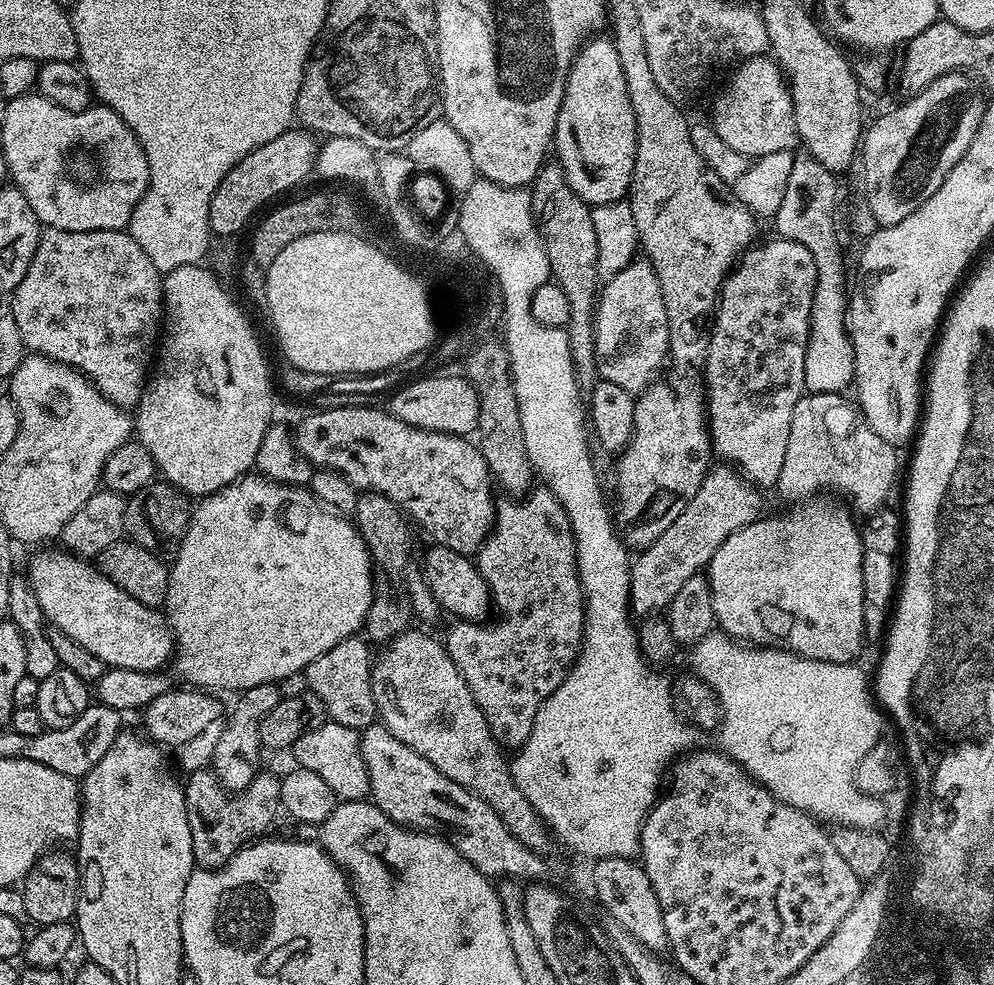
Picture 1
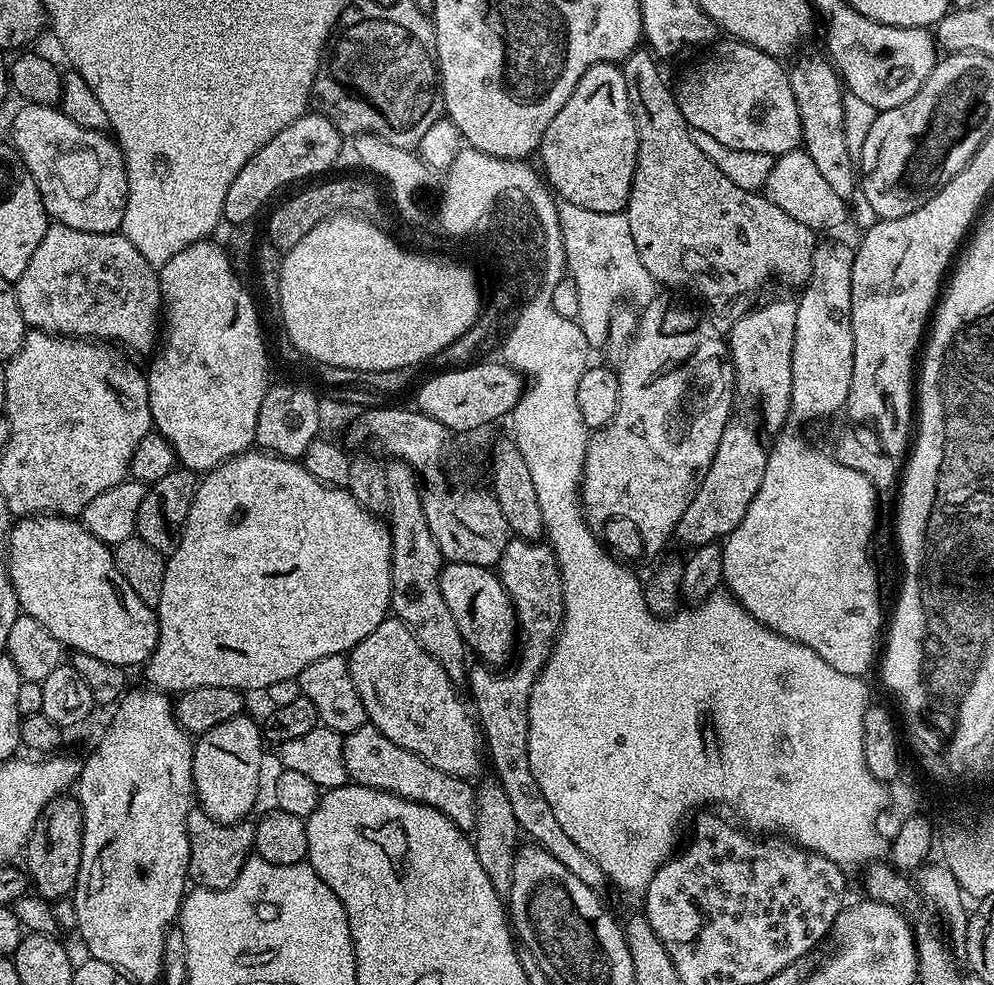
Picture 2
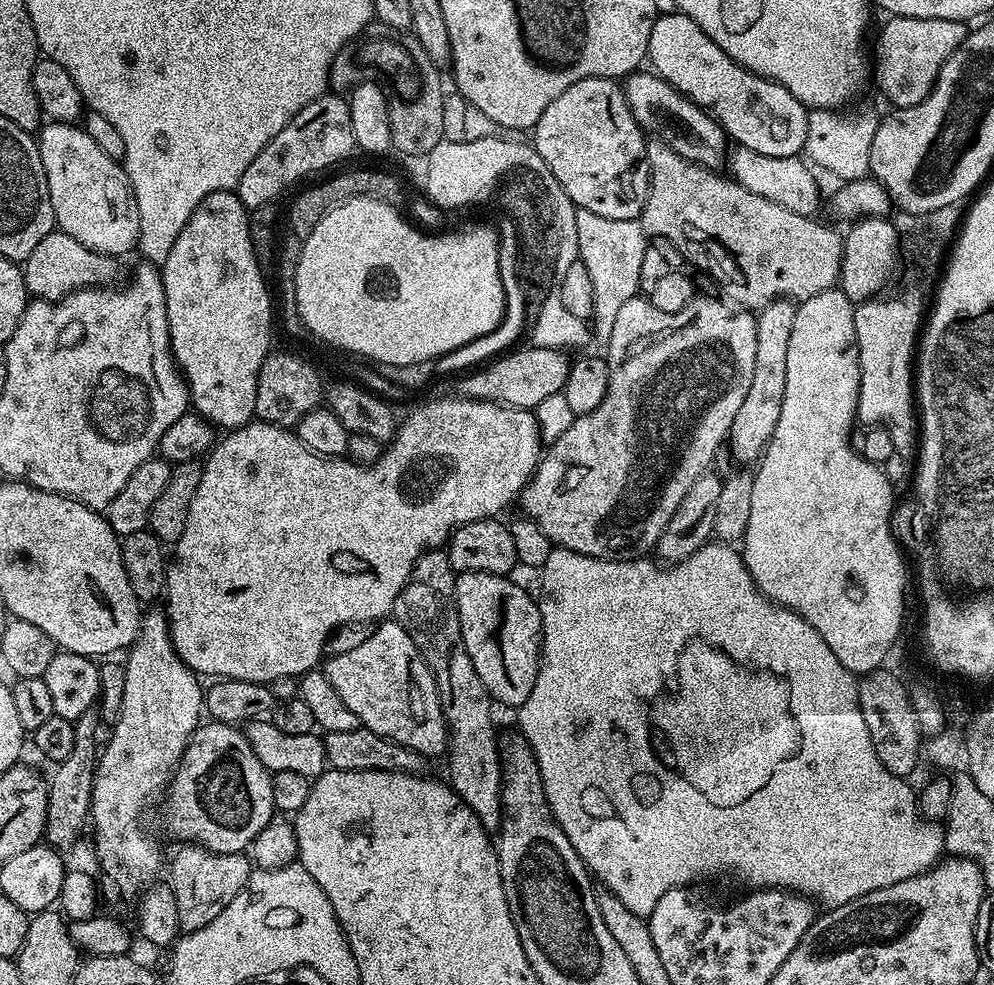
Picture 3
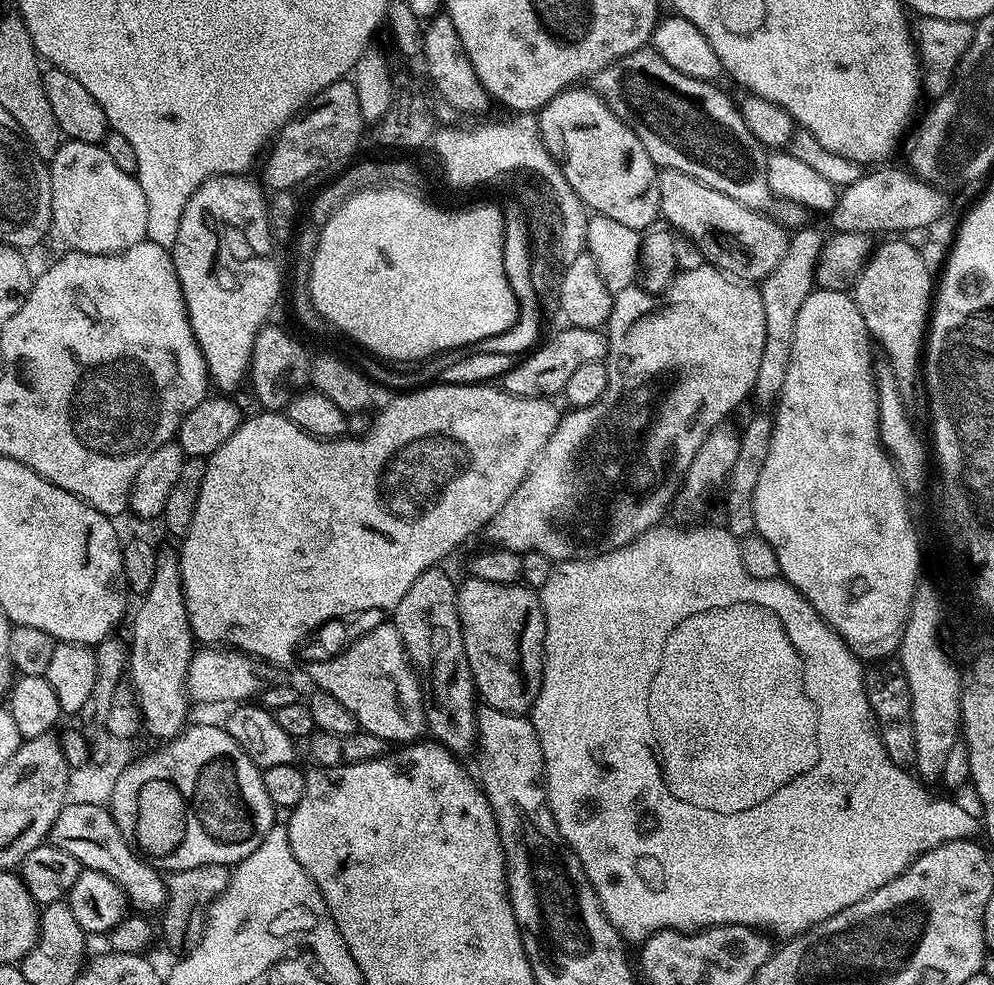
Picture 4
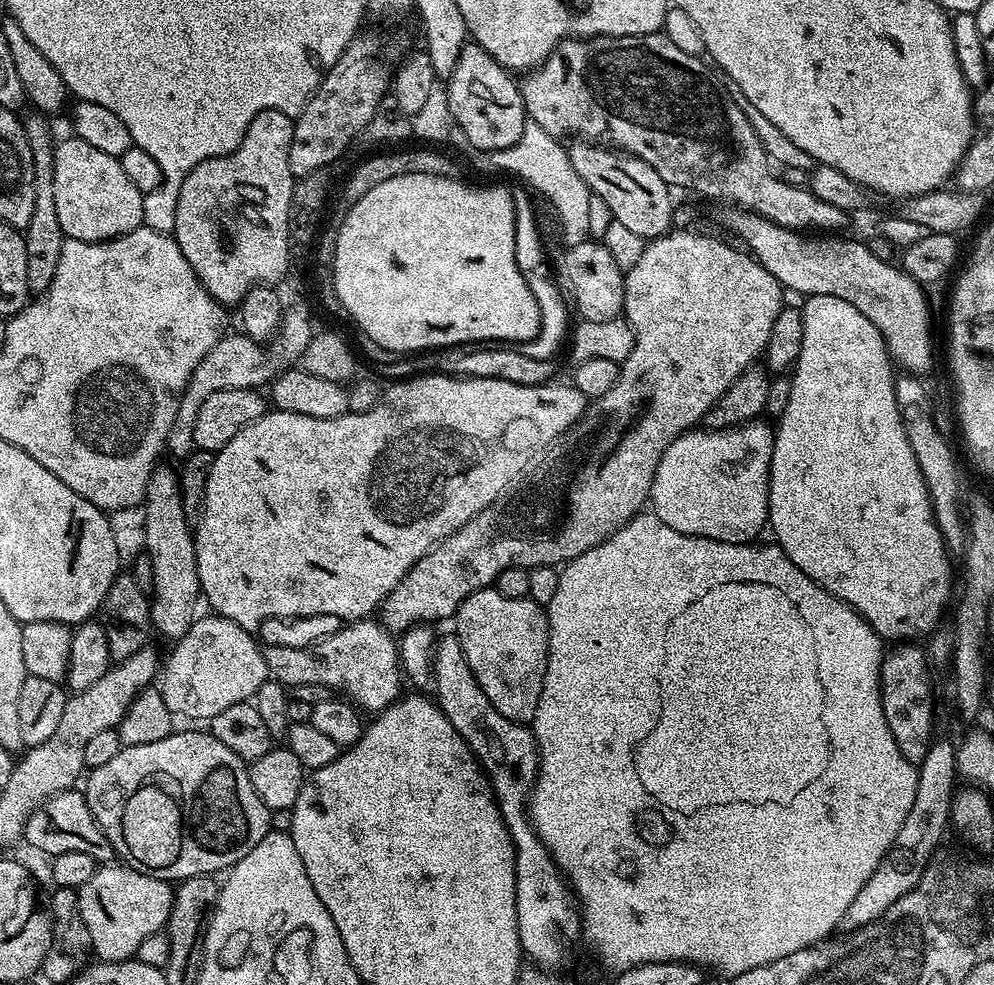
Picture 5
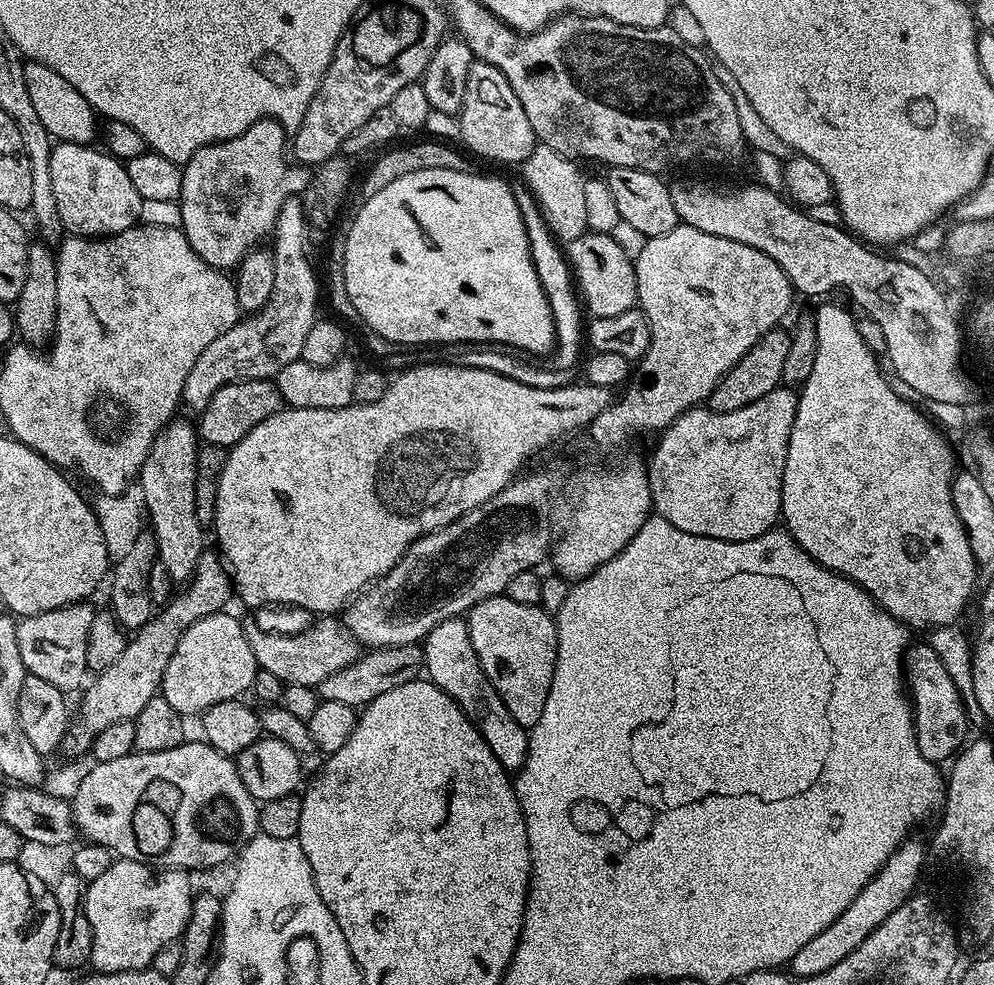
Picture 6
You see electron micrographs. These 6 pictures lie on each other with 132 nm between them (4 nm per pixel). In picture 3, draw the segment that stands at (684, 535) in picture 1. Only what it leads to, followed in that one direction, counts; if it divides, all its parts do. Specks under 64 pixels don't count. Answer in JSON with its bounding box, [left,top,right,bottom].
[728,300,797,463]

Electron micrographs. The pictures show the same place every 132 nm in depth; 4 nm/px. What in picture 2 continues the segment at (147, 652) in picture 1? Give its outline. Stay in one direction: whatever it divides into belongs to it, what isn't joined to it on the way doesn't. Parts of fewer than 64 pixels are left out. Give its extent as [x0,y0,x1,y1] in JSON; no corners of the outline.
[8,514,160,670]

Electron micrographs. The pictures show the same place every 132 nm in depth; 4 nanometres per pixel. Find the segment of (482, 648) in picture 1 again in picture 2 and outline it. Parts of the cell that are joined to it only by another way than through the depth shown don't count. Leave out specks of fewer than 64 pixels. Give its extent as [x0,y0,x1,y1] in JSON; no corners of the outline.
[466,538,609,890]

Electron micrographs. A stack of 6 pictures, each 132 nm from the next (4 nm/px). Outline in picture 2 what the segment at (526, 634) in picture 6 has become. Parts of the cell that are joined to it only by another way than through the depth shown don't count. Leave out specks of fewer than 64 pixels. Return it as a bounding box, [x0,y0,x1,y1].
[440,562,518,666]

